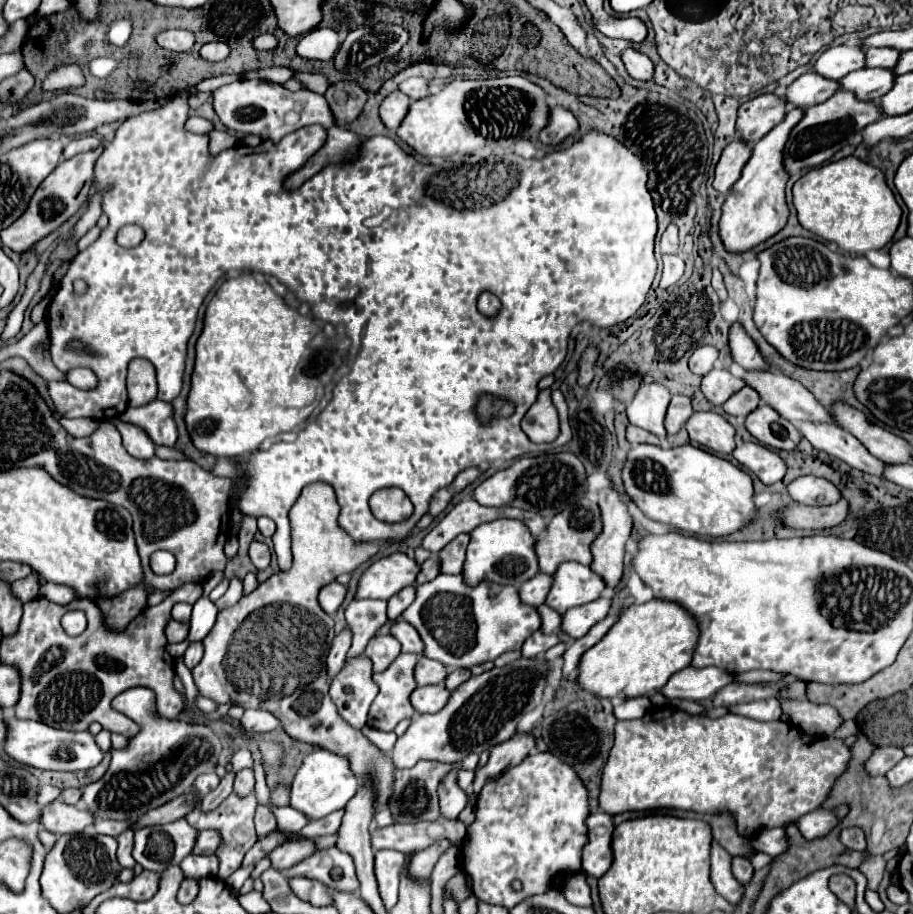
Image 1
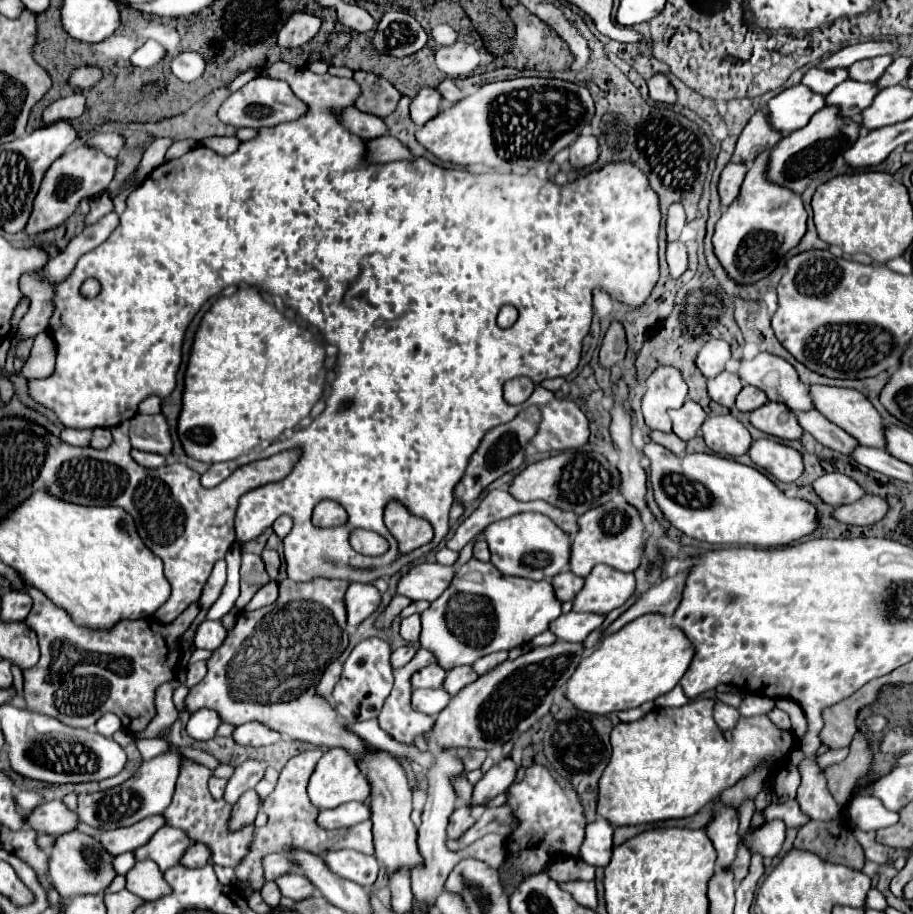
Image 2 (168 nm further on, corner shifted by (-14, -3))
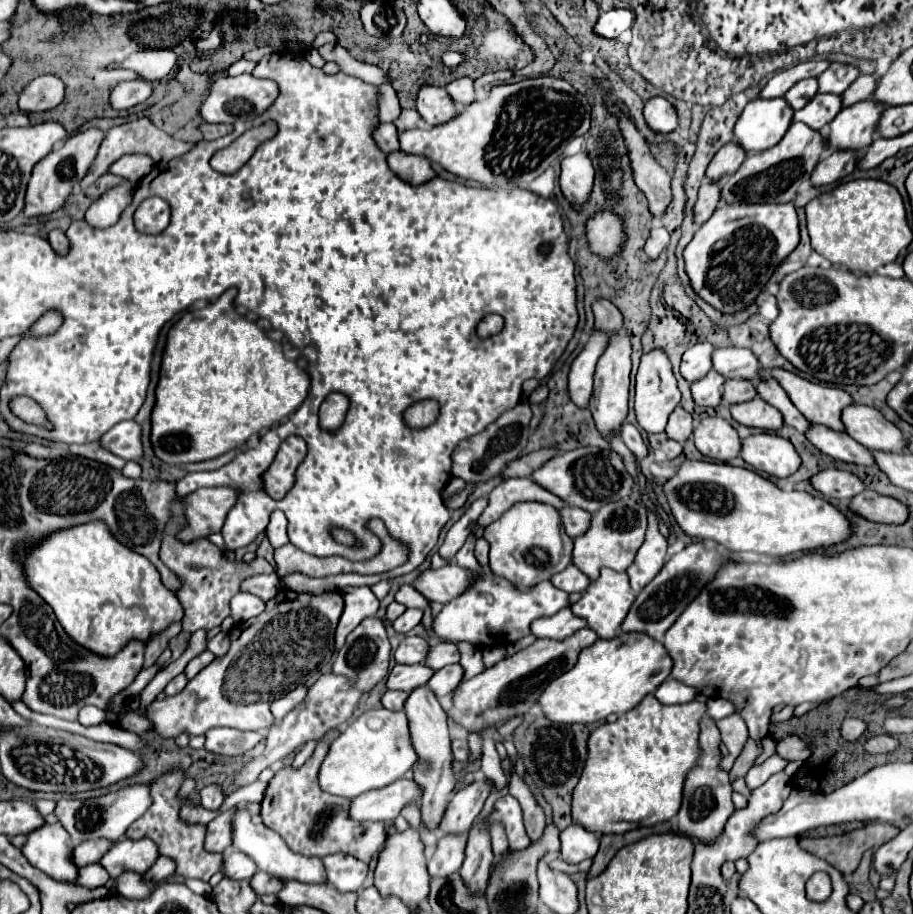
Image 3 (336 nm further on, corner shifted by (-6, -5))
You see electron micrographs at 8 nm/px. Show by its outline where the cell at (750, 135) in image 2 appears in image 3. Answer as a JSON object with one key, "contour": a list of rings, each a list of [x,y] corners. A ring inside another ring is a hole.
{"contour":[[[729,142],[727,146],[723,146],[711,160],[711,164],[707,166],[705,176],[711,182],[717,182],[723,176],[731,176],[735,174],[735,170],[741,166],[741,162],[745,160],[745,152],[739,150],[739,146],[735,146],[735,142]]]}

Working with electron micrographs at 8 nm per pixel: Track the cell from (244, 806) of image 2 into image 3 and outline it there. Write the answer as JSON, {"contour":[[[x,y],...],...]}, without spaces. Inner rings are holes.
{"contour":[[[233,810],[221,812],[211,824],[207,824],[207,832],[205,832],[205,850],[207,852],[225,852],[231,846],[231,818],[233,818]]]}

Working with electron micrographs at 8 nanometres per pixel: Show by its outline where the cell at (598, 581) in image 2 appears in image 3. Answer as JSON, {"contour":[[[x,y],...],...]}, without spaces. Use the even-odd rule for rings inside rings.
{"contour":[[[603,568],[599,580],[591,582],[591,586],[585,590],[583,598],[579,602],[575,602],[571,606],[571,610],[575,616],[587,620],[589,628],[595,630],[601,638],[611,640],[611,638],[619,636],[619,626],[623,624],[623,618],[627,616],[633,600],[635,600],[635,594],[629,586],[629,576],[625,572],[615,572],[615,570]]]}

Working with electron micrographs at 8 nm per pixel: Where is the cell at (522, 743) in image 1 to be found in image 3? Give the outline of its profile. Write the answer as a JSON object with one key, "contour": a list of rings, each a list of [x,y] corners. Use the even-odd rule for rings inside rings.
{"contour":[[[483,780],[457,790],[447,804],[447,810],[439,822],[439,830],[443,834],[469,832],[489,796],[489,790],[491,790],[491,784]]]}

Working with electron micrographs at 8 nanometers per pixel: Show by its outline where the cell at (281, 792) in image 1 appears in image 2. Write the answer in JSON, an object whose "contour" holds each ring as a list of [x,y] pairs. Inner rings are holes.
{"contour":[[[321,750],[313,752],[301,752],[299,756],[291,758],[285,768],[279,774],[279,782],[275,790],[265,798],[263,802],[263,812],[269,816],[269,822],[263,828],[255,828],[255,836],[251,842],[251,848],[247,856],[237,864],[235,874],[241,880],[251,882],[249,888],[245,888],[245,896],[249,896],[253,890],[261,890],[265,884],[263,878],[263,856],[271,852],[291,852],[291,848],[307,848],[307,852],[315,854],[325,854],[329,850],[341,850],[341,848],[351,848],[363,854],[373,854],[373,834],[371,834],[371,820],[365,820],[361,824],[355,824],[351,828],[337,828],[337,830],[323,830],[317,826],[317,808],[309,802],[309,796],[305,792],[307,782],[311,772],[315,770],[317,760],[323,756]]]}

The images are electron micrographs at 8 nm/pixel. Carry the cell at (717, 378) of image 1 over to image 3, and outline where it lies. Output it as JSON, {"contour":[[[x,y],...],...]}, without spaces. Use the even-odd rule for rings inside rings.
{"contour":[[[711,370],[705,378],[691,384],[691,396],[699,406],[717,406],[723,394],[723,382],[725,378]]]}

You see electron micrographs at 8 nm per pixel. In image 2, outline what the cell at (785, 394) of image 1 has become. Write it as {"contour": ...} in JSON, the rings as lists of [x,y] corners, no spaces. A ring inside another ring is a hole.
{"contour":[[[759,354],[753,360],[741,360],[739,376],[745,384],[751,384],[767,394],[771,402],[785,404],[793,412],[815,410],[807,384],[797,376],[797,370],[779,356]]]}

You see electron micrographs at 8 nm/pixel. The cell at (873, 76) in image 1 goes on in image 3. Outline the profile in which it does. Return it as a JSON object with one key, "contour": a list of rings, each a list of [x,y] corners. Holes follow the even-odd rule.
{"contour":[[[817,94],[805,108],[795,112],[793,122],[803,122],[811,130],[821,130],[835,118],[835,114],[839,114],[839,110],[841,110],[841,96]]]}

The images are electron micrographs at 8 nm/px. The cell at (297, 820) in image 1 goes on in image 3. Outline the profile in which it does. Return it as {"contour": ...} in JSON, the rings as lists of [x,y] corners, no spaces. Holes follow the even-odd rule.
{"contour":[[[401,778],[385,788],[367,790],[353,798],[351,818],[353,820],[383,820],[393,822],[401,810],[409,804],[417,804],[423,796],[423,790],[417,782]]]}

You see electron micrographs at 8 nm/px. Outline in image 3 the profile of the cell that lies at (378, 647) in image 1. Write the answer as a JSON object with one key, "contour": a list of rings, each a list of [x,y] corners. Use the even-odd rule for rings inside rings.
{"contour":[[[407,636],[395,650],[395,660],[399,664],[423,664],[423,658],[427,658],[427,650],[431,650],[431,642],[427,638]]]}

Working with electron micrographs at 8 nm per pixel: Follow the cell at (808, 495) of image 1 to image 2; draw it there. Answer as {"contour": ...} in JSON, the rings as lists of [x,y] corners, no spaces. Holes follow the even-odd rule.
{"contour":[[[833,472],[833,474],[825,474],[821,478],[817,478],[813,484],[813,490],[817,492],[817,496],[829,504],[829,506],[841,506],[841,504],[851,504],[855,500],[859,500],[865,492],[863,488],[851,480],[845,474]]]}

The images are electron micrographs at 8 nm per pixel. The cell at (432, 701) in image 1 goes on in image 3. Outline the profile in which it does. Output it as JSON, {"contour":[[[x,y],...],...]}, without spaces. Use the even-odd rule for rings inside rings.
{"contour":[[[387,690],[387,692],[381,696],[381,704],[383,704],[383,708],[387,708],[387,710],[403,710],[405,698],[407,698],[405,692]]]}

